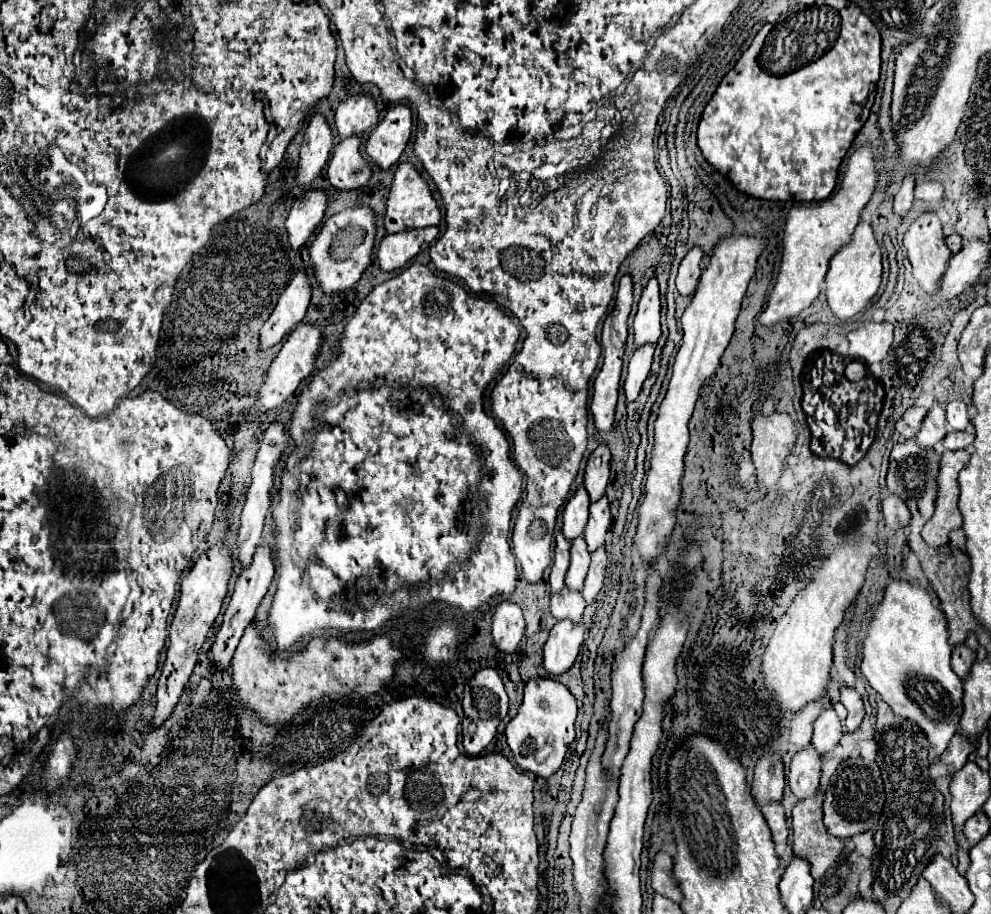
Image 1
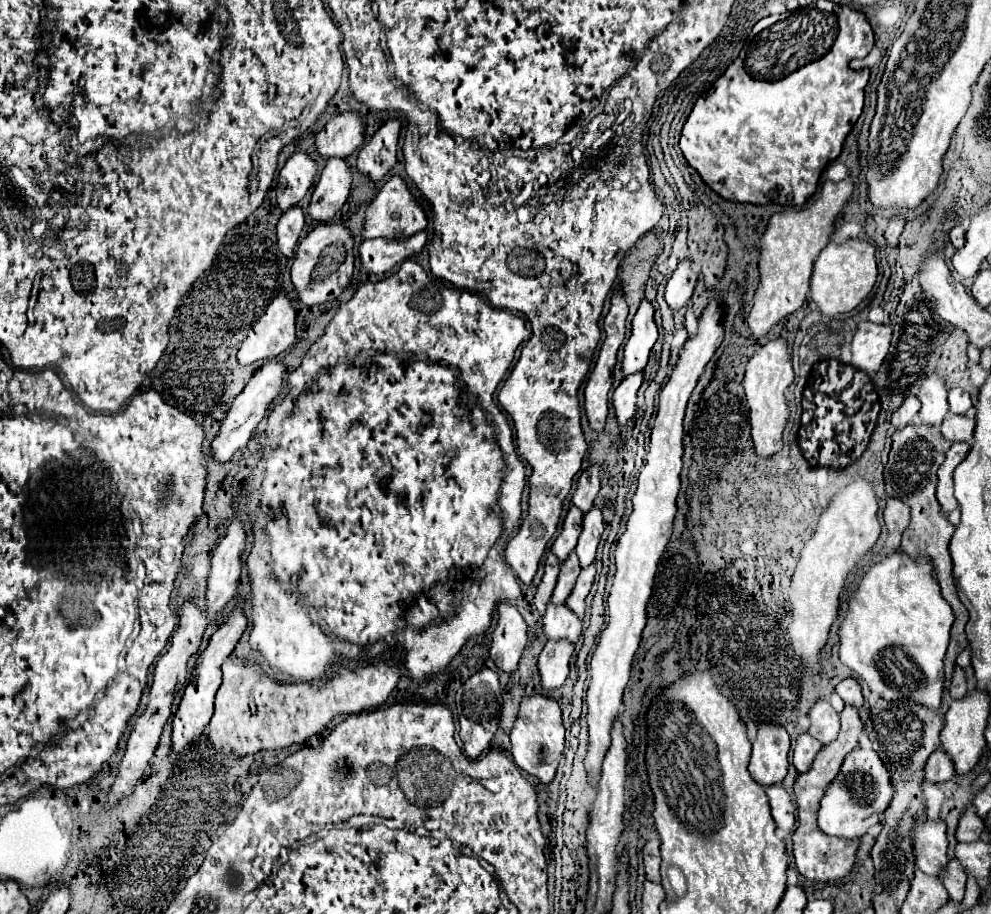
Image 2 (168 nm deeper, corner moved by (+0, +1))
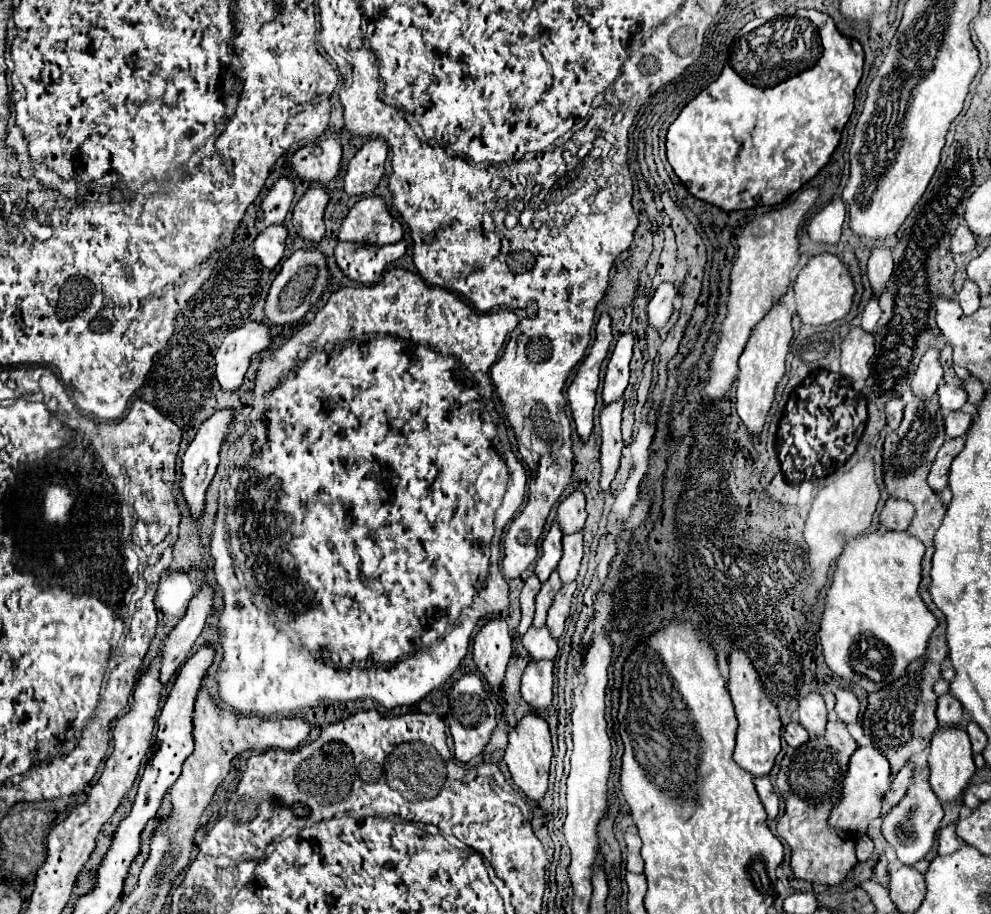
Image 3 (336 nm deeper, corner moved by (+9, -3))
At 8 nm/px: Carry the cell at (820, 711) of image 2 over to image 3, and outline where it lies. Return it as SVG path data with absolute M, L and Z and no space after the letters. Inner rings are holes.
M817 692L807 694L803 700L799 700L799 722L801 726L809 732L809 736L821 736L825 732L825 724L827 724L827 710L825 710L825 702L823 696Z

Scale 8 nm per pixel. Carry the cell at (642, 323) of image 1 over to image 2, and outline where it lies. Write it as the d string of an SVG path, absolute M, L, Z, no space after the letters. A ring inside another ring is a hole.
M644 298L632 320L632 334L624 348L622 372L634 374L638 370L644 370L656 340L658 340L658 328L654 322L654 306Z

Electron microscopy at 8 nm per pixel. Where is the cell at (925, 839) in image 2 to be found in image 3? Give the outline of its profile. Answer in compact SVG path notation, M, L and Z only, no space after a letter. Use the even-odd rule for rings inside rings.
M915 766L913 780L911 780L911 786L907 788L907 794L897 806L891 808L891 812L885 816L883 826L881 826L883 838L895 848L897 858L907 866L913 866L917 860L925 858L925 854L933 848L935 834L939 830L939 822L943 818L943 806L937 800L937 796L933 796L933 790L927 778L929 778L929 768Z

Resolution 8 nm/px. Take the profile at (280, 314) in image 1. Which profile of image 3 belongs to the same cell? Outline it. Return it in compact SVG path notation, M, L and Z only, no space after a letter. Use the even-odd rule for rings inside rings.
M247 322L227 332L215 354L215 378L221 390L237 390L249 368L251 358L271 346L269 326L263 322Z

